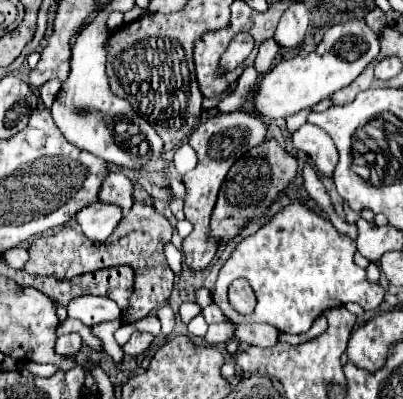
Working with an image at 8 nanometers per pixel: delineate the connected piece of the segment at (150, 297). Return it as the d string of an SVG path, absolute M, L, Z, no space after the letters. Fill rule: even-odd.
M158 216L158 220L160 222L154 222L154 228L158 230L158 234L156 232L154 234L130 232L118 242L102 242L102 244L84 238L84 234L80 234L72 226L64 226L56 234L36 238L36 242L28 248L30 258L24 266L24 272L56 276L56 278L74 278L86 272L96 272L100 268L112 268L112 266L122 266L122 264L132 266L135 274L134 292L130 297L127 312L121 316L121 320L123 324L134 323L152 314L158 306L162 306L170 298L172 286L174 286L174 272L168 266L164 250L162 250L164 242L170 242L174 228L166 218L164 218L164 224L162 224L162 216Z

